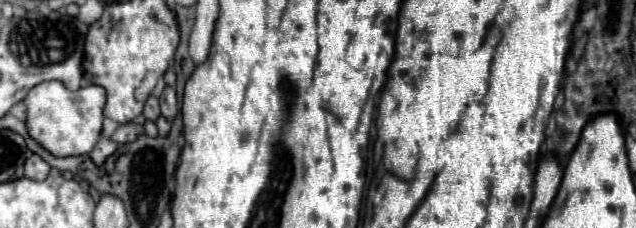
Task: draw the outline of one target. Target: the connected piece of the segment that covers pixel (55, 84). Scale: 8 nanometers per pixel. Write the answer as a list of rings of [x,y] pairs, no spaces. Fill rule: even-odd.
[[[58,80],[42,82],[28,92],[24,104],[28,112],[26,126],[30,136],[54,156],[82,156],[90,154],[96,146],[102,132],[102,110],[106,104],[106,90],[102,86],[86,84],[72,92]]]

